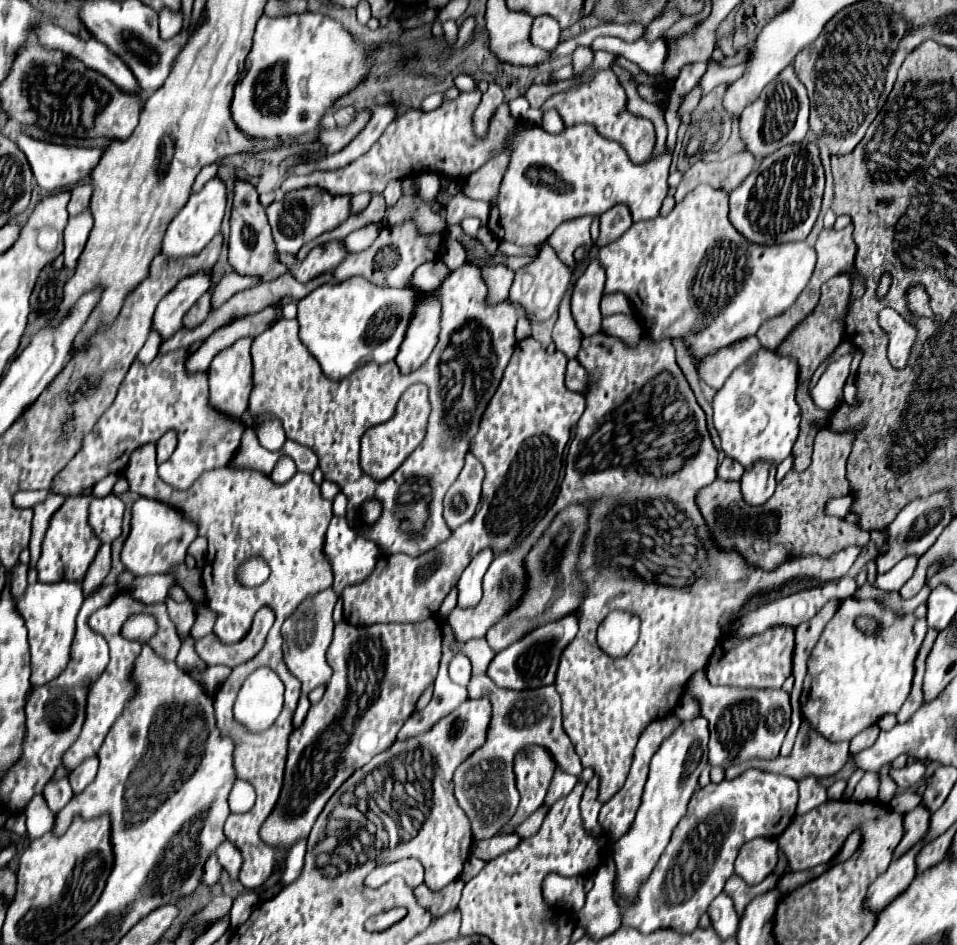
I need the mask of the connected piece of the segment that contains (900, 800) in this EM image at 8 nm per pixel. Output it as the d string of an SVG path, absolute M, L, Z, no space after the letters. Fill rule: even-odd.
M906 790L905 792L895 795L889 805L894 811L905 814L921 803L922 797L916 792Z

